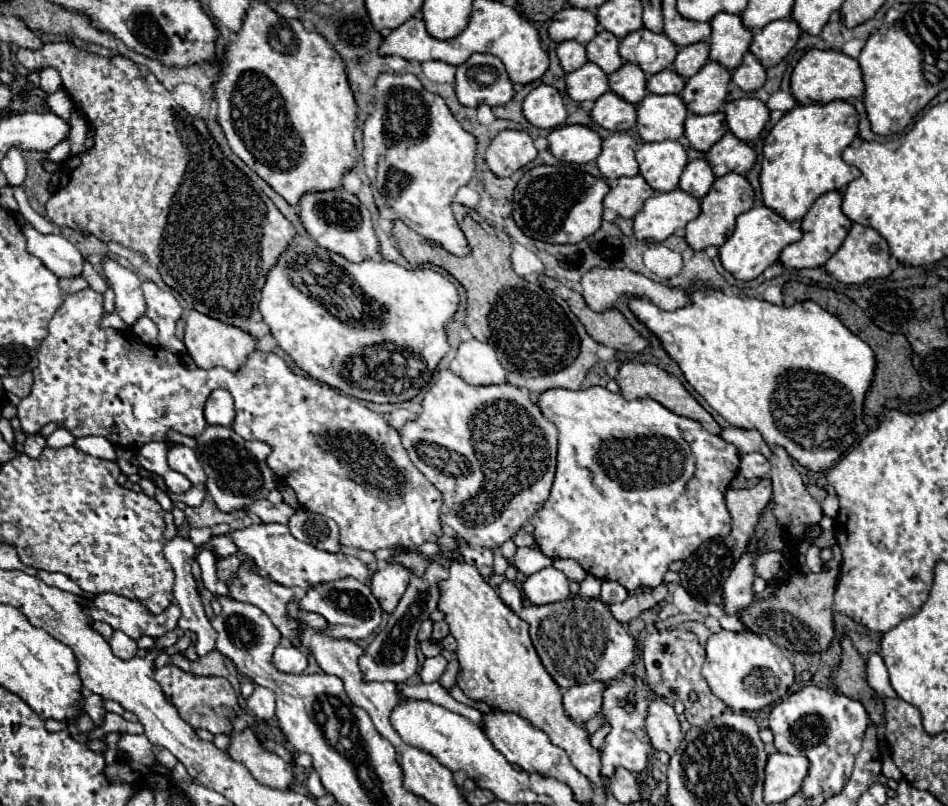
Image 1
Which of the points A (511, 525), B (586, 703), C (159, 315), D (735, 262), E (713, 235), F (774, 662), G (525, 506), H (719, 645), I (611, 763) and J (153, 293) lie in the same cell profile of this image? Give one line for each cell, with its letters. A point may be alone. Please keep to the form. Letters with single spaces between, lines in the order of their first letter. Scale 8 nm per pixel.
A G
B
C J
D
E
F H
I

